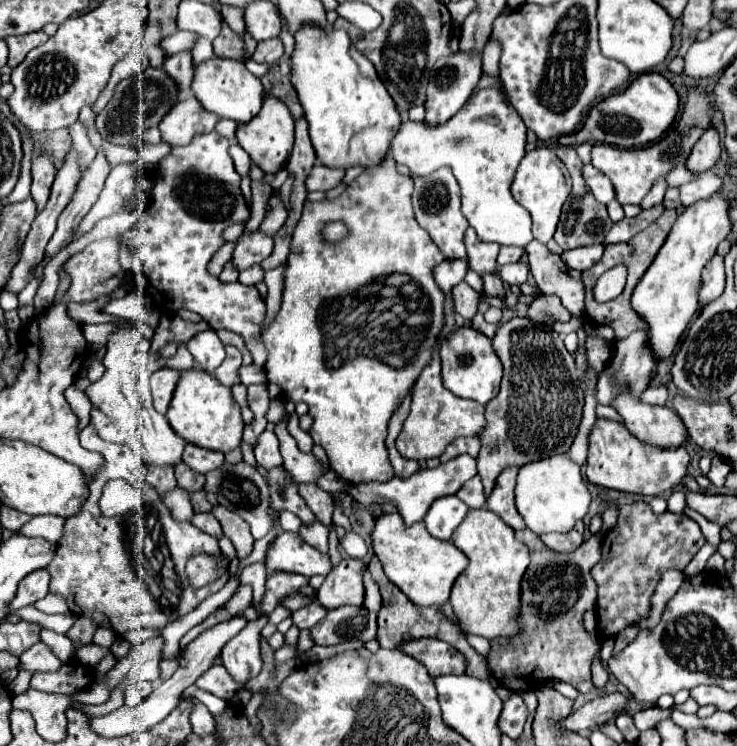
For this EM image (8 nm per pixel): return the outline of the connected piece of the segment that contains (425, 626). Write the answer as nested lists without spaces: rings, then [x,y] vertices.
[[[371,557],[369,563],[369,571],[373,575],[373,581],[379,585],[381,597],[383,597],[383,605],[379,609],[379,633],[377,633],[377,641],[381,647],[385,649],[399,649],[399,645],[403,645],[403,641],[411,641],[411,639],[419,639],[425,635],[455,635],[455,627],[449,619],[443,617],[443,613],[439,611],[439,607],[419,607],[413,605],[407,597],[403,597],[403,593],[399,593],[399,589],[385,577],[377,557]]]

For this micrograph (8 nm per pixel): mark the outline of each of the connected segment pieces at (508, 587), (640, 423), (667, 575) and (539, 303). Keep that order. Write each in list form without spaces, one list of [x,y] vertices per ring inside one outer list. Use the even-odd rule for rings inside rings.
[[[471,509],[463,525],[455,529],[455,537],[451,537],[451,541],[469,559],[467,569],[457,577],[449,599],[463,631],[485,639],[511,637],[519,633],[519,625],[515,623],[519,609],[519,583],[529,565],[529,549],[519,543],[515,539],[515,531],[489,509]]]
[[[629,395],[617,397],[613,407],[625,419],[625,427],[651,447],[669,449],[685,445],[689,441],[687,427],[683,425],[681,417],[669,407],[645,405],[639,403],[637,397]]]
[[[665,571],[653,597],[651,597],[651,615],[649,619],[641,621],[639,627],[655,627],[659,621],[661,621],[661,613],[663,613],[663,607],[667,605],[667,601],[671,599],[671,595],[681,587],[681,583],[685,581],[683,573],[681,571]]]
[[[539,295],[529,307],[527,307],[529,319],[539,321],[539,323],[551,323],[553,319],[557,321],[569,321],[571,313],[561,305],[559,297],[555,295]]]

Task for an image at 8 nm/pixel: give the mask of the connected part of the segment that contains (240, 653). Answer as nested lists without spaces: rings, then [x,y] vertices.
[[[264,614],[257,621],[249,621],[249,625],[243,629],[243,633],[237,633],[221,651],[223,667],[229,671],[229,675],[245,683],[253,679],[261,671],[261,629],[268,623],[268,615]]]

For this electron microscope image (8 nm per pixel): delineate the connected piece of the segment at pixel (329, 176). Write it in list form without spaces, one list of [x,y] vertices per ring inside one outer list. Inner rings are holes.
[[[315,165],[305,181],[307,191],[329,191],[333,187],[337,187],[343,179],[345,171],[343,169],[329,169],[325,165]]]

